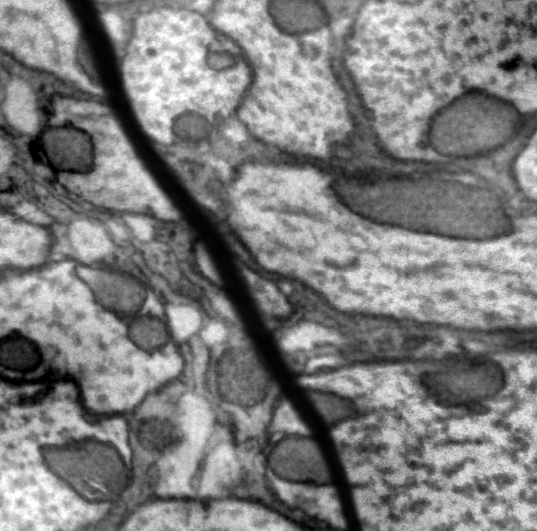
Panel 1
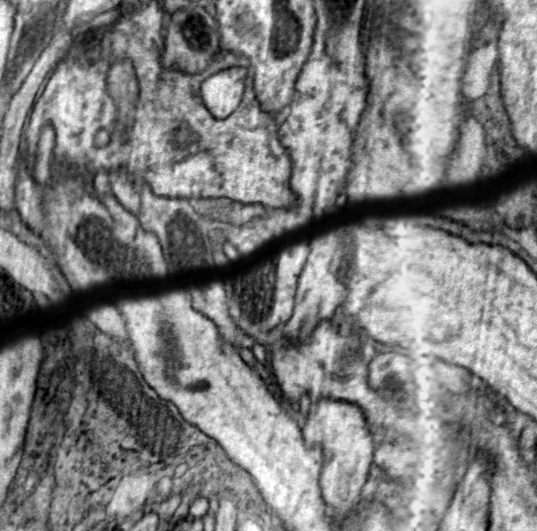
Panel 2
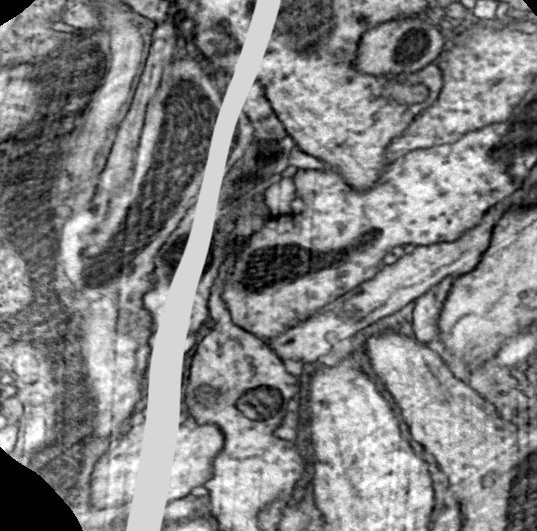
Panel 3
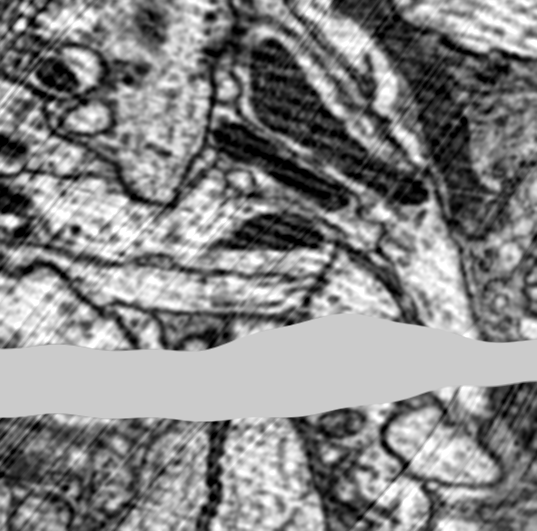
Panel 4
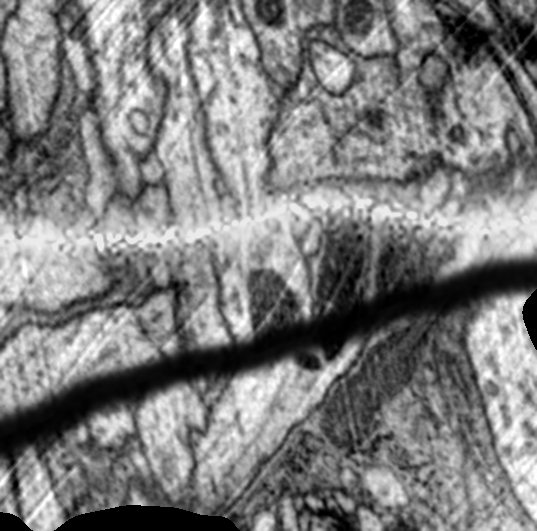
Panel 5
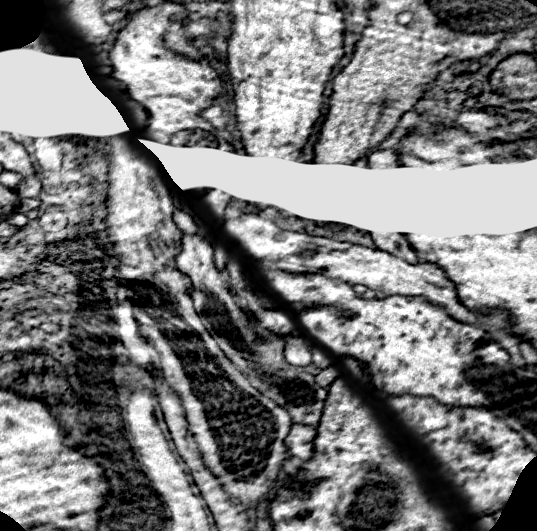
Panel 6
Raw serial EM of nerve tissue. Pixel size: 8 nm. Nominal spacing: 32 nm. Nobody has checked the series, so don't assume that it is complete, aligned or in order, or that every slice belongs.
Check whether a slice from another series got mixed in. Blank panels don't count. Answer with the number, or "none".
1

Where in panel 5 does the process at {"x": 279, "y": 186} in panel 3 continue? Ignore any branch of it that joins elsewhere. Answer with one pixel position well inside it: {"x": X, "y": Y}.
{"x": 311, "y": 241}

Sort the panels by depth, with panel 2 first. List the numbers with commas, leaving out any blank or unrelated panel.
2, 5, 4, 6, 3

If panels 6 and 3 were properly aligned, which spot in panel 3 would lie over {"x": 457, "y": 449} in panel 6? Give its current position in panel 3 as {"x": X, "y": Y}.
{"x": 473, "y": 89}

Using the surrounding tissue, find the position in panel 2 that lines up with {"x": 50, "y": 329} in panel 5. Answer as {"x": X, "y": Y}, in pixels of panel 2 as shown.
{"x": 480, "y": 248}

